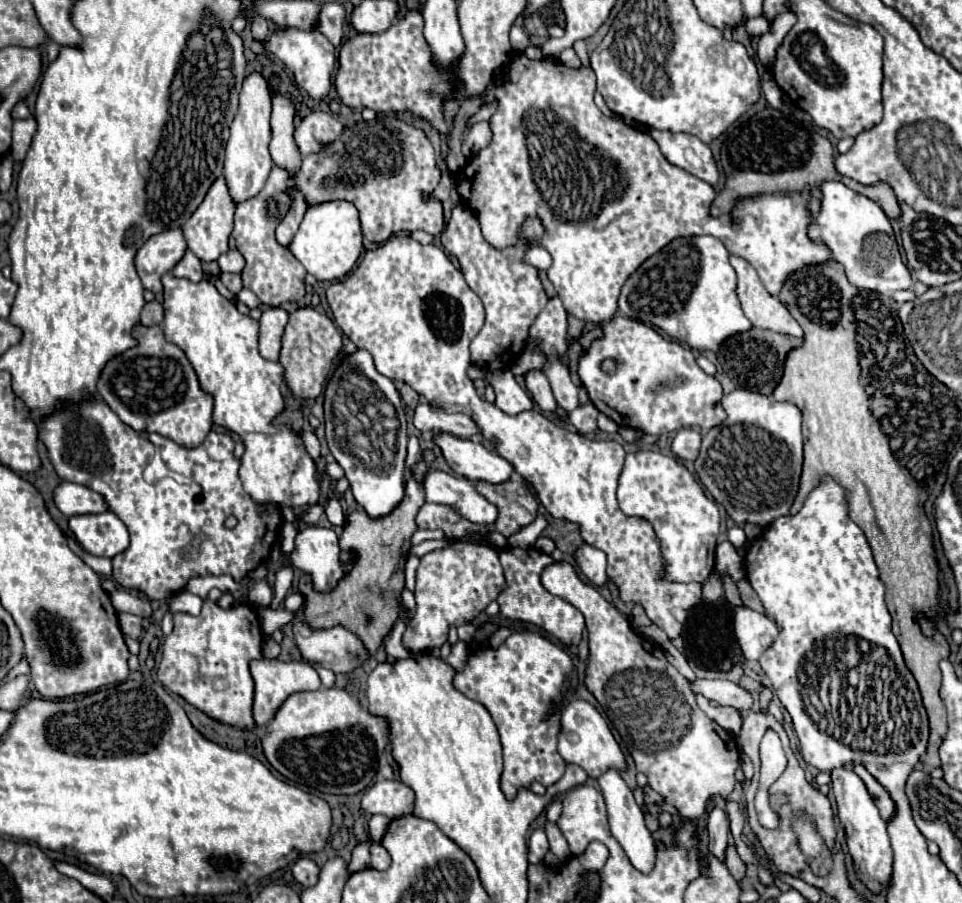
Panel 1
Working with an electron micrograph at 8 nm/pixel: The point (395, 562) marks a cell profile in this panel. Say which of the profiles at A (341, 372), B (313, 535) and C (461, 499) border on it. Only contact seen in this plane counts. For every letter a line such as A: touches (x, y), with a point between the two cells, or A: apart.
A: touches (388, 512)
B: touches (338, 580)
C: touches (423, 484)

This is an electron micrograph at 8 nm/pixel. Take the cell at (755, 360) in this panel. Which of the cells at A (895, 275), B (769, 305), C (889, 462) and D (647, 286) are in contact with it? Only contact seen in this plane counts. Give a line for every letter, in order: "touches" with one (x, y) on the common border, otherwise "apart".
A: apart
B: touches (777, 332)
C: touches (784, 364)
D: touches (731, 337)

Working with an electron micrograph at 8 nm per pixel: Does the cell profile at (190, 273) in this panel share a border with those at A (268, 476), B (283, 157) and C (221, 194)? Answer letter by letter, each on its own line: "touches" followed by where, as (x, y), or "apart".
A: touches (186, 278)
B: apart
C: touches (194, 254)

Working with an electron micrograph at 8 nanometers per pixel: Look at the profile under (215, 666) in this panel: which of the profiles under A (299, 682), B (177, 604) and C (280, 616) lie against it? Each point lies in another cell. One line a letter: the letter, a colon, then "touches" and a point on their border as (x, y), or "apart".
A: touches (254, 691)
B: touches (189, 613)
C: touches (260, 625)

